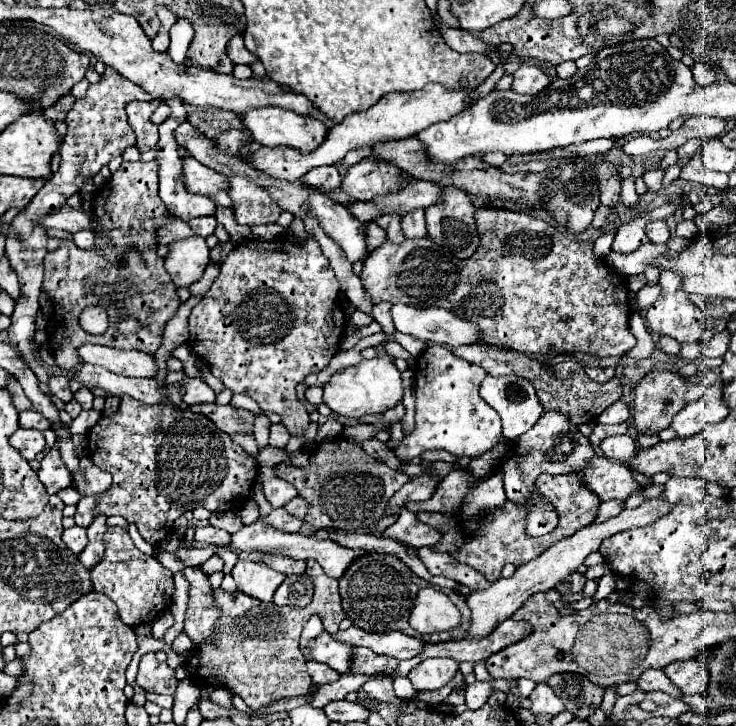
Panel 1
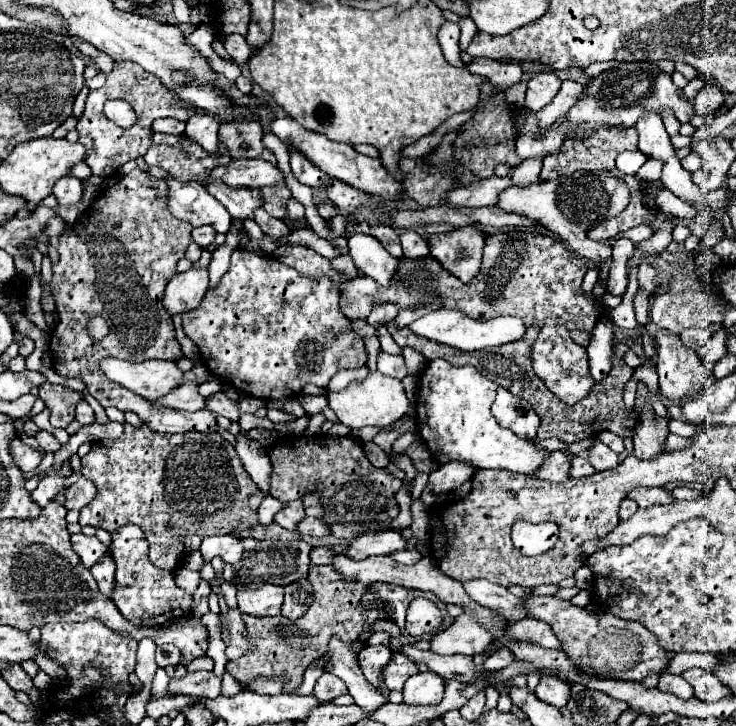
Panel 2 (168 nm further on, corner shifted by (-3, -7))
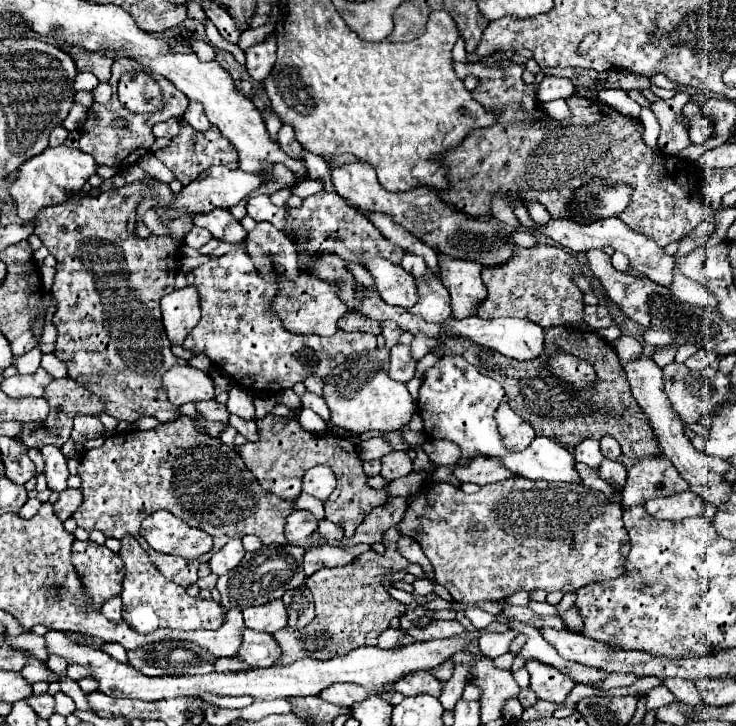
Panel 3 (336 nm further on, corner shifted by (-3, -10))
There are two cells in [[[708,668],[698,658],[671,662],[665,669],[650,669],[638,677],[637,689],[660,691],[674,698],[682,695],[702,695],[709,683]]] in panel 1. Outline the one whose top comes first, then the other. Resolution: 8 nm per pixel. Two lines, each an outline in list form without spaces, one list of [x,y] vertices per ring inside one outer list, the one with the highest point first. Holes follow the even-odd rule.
[[[698,658],[678,660],[665,666],[663,673],[682,695],[702,695],[709,683],[708,668]]]
[[[663,669],[646,670],[642,672],[636,682],[637,689],[642,692],[660,691],[677,699],[682,696],[681,691],[663,673]]]

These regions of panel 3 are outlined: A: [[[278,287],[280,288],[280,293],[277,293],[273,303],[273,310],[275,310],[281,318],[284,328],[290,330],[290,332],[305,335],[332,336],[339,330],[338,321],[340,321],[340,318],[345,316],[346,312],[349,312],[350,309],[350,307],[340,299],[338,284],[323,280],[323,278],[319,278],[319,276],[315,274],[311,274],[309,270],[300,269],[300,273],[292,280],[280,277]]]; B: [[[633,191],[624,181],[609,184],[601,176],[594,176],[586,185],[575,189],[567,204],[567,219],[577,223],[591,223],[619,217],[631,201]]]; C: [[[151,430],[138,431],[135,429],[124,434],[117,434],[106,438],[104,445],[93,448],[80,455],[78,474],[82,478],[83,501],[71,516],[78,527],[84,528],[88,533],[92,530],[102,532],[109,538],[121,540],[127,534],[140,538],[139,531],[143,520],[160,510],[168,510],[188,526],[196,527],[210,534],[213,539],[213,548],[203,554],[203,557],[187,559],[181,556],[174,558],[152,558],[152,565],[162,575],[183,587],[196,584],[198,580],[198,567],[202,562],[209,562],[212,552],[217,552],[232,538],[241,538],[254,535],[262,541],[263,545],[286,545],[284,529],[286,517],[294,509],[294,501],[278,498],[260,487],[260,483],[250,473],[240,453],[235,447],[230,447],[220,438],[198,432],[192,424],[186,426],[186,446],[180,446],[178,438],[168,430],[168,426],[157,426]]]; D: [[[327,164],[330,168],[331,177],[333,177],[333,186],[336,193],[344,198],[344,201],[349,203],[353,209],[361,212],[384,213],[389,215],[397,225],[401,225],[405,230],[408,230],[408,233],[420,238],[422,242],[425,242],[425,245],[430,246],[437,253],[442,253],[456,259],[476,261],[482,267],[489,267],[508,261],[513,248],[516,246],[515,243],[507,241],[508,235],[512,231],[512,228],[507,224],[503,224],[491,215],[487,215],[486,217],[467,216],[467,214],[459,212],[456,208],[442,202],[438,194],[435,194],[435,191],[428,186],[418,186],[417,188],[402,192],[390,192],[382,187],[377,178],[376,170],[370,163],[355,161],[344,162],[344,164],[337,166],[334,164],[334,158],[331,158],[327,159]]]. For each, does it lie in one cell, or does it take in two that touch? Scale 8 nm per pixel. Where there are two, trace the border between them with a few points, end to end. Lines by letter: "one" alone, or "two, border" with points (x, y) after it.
A: one
B: one
C: one
D: one

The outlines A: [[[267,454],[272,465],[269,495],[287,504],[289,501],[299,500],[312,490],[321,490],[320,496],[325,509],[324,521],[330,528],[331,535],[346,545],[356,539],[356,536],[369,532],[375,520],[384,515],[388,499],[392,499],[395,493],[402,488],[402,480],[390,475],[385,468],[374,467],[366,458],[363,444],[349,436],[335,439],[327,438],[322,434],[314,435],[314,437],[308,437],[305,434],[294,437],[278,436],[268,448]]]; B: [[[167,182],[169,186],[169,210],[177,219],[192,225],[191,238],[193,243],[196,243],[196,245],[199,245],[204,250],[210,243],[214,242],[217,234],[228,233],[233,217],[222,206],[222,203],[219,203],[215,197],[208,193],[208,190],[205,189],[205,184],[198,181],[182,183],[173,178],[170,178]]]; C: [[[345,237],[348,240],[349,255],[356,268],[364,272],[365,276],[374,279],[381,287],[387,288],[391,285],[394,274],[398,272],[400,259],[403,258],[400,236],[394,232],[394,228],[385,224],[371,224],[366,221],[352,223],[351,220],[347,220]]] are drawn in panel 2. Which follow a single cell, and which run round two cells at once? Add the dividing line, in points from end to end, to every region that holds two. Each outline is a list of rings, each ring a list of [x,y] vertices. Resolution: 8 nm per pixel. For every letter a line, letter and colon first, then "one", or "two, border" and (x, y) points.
A: one
B: two, border (193, 228), (208, 224), (216, 234)
C: two, border (347, 238), (355, 233), (369, 234), (390, 254), (399, 259)

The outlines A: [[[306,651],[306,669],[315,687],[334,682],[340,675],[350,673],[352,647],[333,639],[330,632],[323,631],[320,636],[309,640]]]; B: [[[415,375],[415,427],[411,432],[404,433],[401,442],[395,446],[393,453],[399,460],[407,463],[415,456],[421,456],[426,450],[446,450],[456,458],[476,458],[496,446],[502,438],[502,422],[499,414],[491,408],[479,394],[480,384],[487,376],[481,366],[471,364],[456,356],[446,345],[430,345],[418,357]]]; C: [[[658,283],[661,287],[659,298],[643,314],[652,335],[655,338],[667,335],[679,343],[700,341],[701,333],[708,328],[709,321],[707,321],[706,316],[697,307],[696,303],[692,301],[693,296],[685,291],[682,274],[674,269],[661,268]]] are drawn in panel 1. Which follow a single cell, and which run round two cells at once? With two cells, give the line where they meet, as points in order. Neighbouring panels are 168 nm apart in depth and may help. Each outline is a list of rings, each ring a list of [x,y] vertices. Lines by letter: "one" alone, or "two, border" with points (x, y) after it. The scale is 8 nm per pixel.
A: two, border (305, 660), (326, 663), (339, 675)
B: one
C: one

